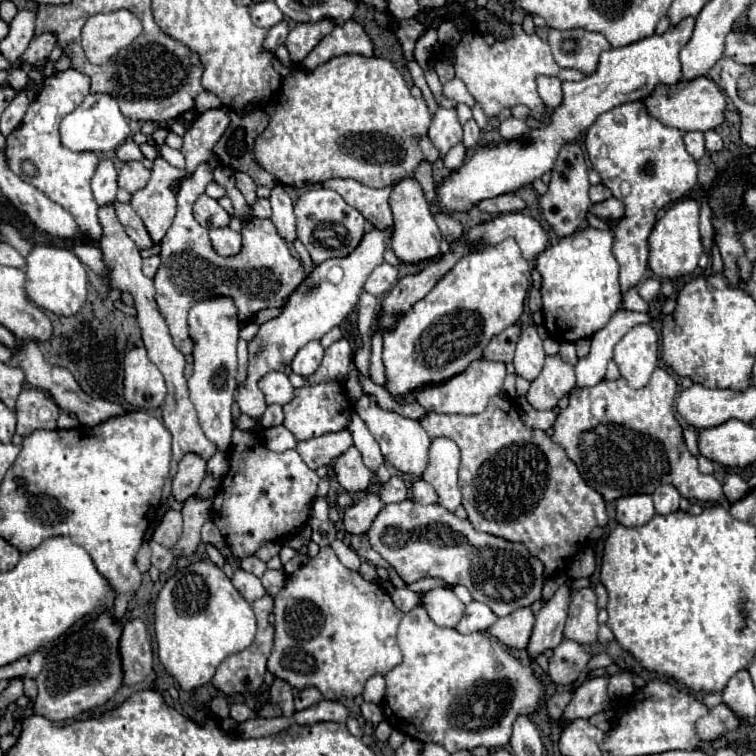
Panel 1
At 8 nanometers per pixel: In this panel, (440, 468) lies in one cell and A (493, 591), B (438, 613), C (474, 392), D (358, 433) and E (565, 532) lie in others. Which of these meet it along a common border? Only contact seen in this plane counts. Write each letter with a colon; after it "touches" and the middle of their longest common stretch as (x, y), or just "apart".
A: touches (446, 508)
B: apart
C: apart
D: apart
E: touches (459, 464)

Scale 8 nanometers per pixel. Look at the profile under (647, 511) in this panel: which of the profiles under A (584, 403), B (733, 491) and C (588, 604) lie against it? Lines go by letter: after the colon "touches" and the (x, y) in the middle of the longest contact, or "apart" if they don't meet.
A: touches (633, 494)
B: apart
C: apart

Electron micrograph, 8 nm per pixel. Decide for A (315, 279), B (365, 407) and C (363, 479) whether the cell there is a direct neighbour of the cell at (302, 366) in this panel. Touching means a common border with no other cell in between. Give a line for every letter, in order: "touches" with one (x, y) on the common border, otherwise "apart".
A: touches (300, 348)
B: apart
C: apart

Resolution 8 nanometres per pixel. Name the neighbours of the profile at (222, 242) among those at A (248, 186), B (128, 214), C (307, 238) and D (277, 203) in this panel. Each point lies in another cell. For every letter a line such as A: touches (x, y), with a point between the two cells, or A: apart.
A: apart
B: apart
C: apart
D: apart

